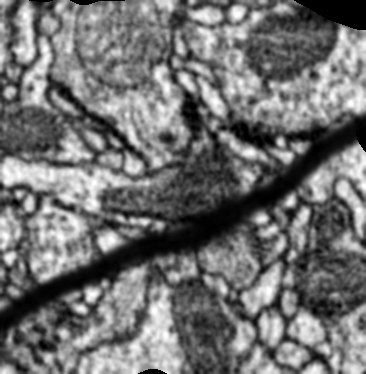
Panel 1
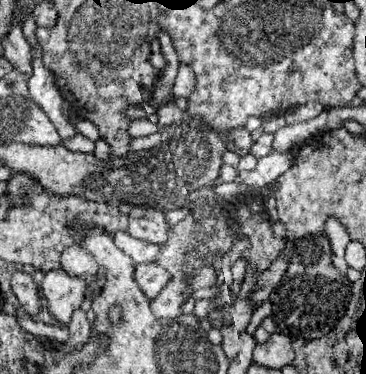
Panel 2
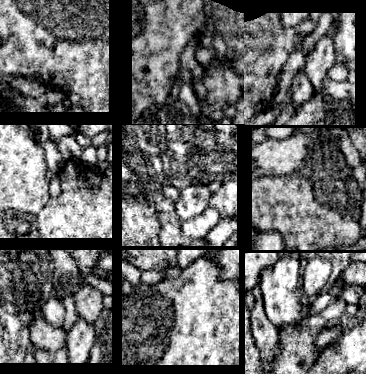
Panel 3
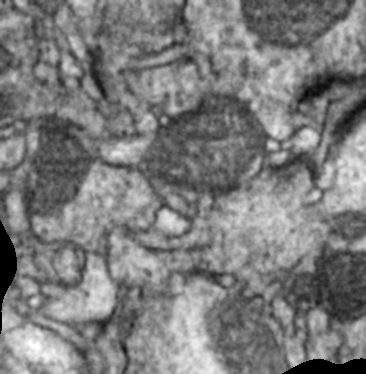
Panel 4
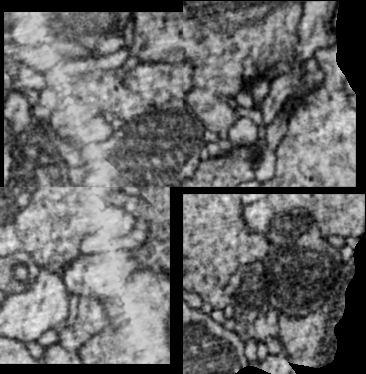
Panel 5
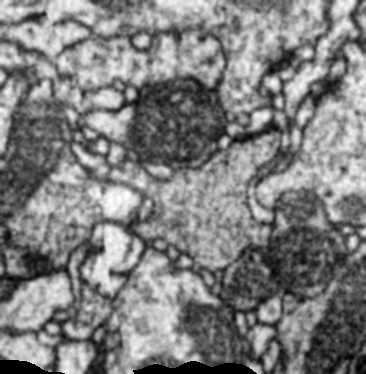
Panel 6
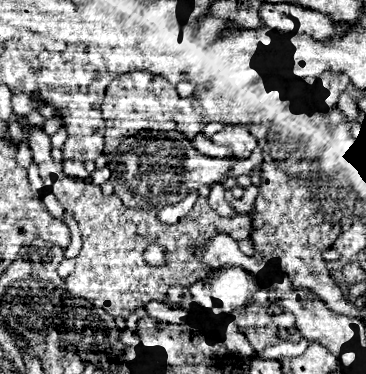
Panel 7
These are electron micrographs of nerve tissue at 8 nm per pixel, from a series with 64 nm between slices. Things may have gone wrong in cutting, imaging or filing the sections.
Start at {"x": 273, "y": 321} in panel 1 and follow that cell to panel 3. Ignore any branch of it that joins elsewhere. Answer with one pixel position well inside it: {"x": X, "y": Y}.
{"x": 80, "y": 338}

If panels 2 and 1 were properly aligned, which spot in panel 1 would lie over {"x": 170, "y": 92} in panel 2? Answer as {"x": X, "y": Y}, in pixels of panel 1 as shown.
{"x": 194, "y": 114}

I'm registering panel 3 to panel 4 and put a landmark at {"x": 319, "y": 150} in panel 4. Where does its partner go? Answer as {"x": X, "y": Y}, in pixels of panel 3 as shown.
{"x": 51, "y": 147}

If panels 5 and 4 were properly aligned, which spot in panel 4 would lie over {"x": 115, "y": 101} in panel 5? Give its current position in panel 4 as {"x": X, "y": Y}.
{"x": 163, "y": 98}

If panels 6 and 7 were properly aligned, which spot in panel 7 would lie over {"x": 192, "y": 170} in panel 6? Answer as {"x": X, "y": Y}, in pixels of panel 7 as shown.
{"x": 138, "y": 213}

